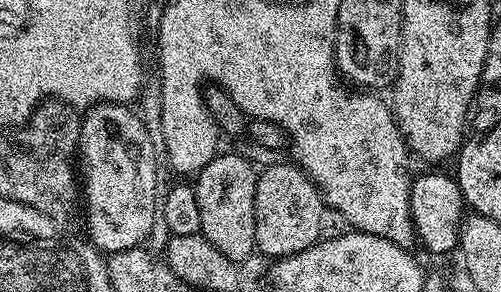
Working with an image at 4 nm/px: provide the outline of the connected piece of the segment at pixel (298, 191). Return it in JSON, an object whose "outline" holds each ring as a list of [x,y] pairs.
{"outline":[[[276,162],[273,166],[266,167],[265,170],[261,169],[256,179],[256,195],[254,196],[256,250],[264,253],[268,260],[289,258],[310,248],[315,242],[321,241],[320,229],[324,226],[324,214],[326,215],[324,198],[320,195],[319,188],[299,166],[285,162]]]}

